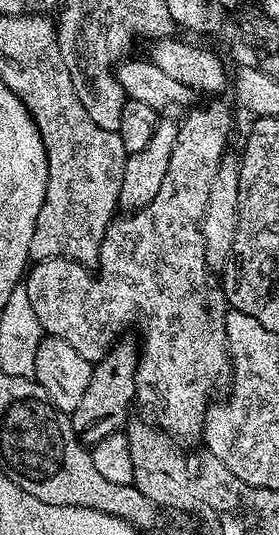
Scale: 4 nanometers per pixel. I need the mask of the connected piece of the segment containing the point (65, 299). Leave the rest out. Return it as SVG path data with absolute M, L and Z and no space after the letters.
M220 100L209 101L212 102L209 106L197 105L183 115L178 144L174 144L174 156L170 156L170 168L166 172L166 180L162 180L162 188L158 188L158 196L154 196L144 210L113 217L100 245L96 278L89 267L65 258L55 258L35 263L27 271L23 283L30 296L30 308L34 308L34 316L38 316L40 321L41 331L66 340L66 344L70 344L70 348L74 348L74 352L87 362L101 362L117 345L121 337L119 334L137 326L144 343L141 341L138 346L140 362L136 365L135 401L148 409L147 417L159 429L184 444L195 438L197 441L203 435L204 418L213 401L212 393L223 378L225 381L230 370L226 336L226 316L230 309L228 297L224 294L223 285L212 279L215 277L206 264L204 243L206 200L214 185L214 176L218 176L218 164L229 149L228 133L232 130L227 104L216 101Z

